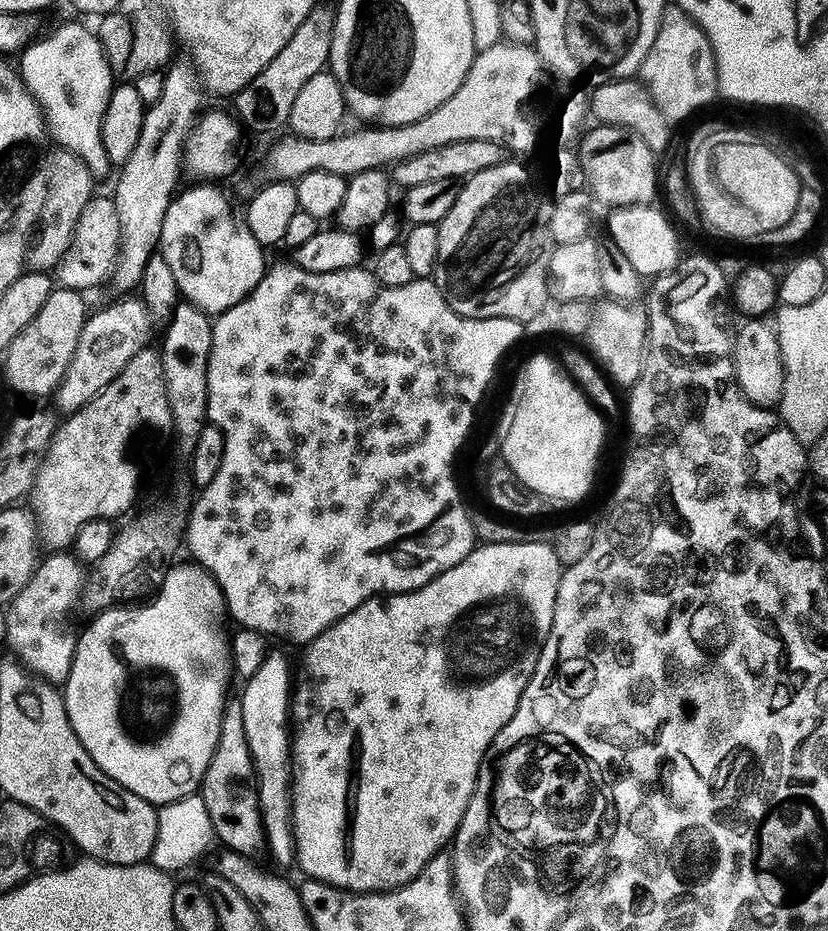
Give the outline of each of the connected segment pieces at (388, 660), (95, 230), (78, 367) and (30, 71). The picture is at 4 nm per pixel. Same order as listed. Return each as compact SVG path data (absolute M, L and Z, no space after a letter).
M522 541L516 544L487 544L481 543L472 549L472 552L462 562L450 566L442 574L438 574L430 583L415 588L412 592L397 592L395 594L384 594L379 598L373 598L362 602L350 614L346 614L338 622L334 622L318 638L314 638L303 649L304 657L300 660L300 668L294 672L294 687L290 701L290 763L292 765L292 833L296 839L295 863L300 864L305 877L313 880L321 880L335 888L345 888L347 892L388 892L392 888L401 888L406 882L410 882L419 872L427 866L430 858L434 858L455 836L458 826L462 822L462 814L474 794L476 776L480 773L480 759L486 754L486 750L492 744L493 738L506 726L506 722L514 715L519 706L520 695L525 686L530 682L534 674L534 666L538 662L538 654L550 634L550 626L554 618L554 602L558 594L558 582L562 567L556 557L556 549L551 543L540 543L538 541Z
M93 195L92 201L82 210L74 238L62 254L54 269L54 280L61 288L73 288L75 292L87 293L87 288L96 288L99 284L107 285L112 279L112 272L120 260L120 223L116 201L111 195Z
M132 298L121 299L124 301L113 308L100 308L93 316L91 313L85 319L74 358L54 393L55 407L61 413L64 411L64 414L71 414L86 407L122 374L123 368L134 358L134 354L149 347L151 340L148 339L152 336L152 324L154 325L152 311L144 305L143 299L128 299Z
M60 24L48 33L37 35L19 53L18 71L28 91L36 99L45 120L48 121L48 131L51 139L61 145L63 151L72 152L92 171L93 177L101 178L110 169L110 161L106 154L106 146L102 138L102 118L106 114L108 99L114 87L112 68L108 64L106 54L100 45L99 35L92 32L84 24Z

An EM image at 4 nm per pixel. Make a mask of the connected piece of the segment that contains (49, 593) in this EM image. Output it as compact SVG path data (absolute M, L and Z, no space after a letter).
M56 550L48 557L44 556L36 565L36 570L26 586L7 605L8 613L8 642L7 647L12 648L11 655L19 660L29 672L45 679L49 684L63 686L68 681L68 675L74 662L76 653L77 633L72 633L72 624L68 619L72 616L76 604L81 603L84 589L86 587L86 572L80 565L80 560L76 556L71 556L71 551Z

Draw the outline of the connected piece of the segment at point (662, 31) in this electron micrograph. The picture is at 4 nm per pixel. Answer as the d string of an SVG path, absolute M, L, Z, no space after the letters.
M669 3L668 7L664 9L662 22L658 26L658 34L654 38L654 46L650 46L646 58L640 63L638 76L652 96L653 102L660 107L669 122L684 120L691 112L709 107L708 98L712 96L713 85L720 82L716 73L716 59L706 34L676 3Z

